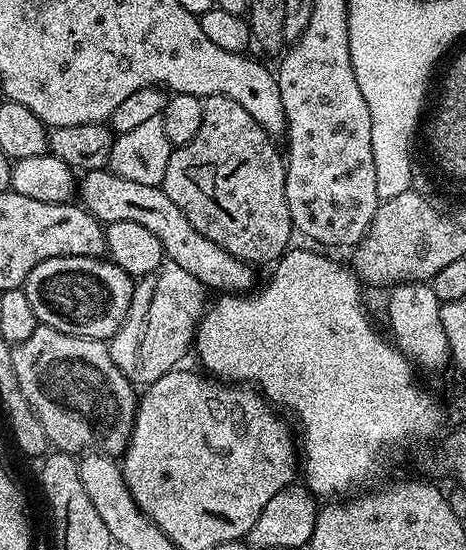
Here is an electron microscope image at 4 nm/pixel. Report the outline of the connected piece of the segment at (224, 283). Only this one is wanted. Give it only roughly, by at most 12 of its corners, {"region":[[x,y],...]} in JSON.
{"region":[[110,169],[78,180],[82,210],[134,221],[215,293],[247,293],[256,268],[197,233],[162,186]]}

